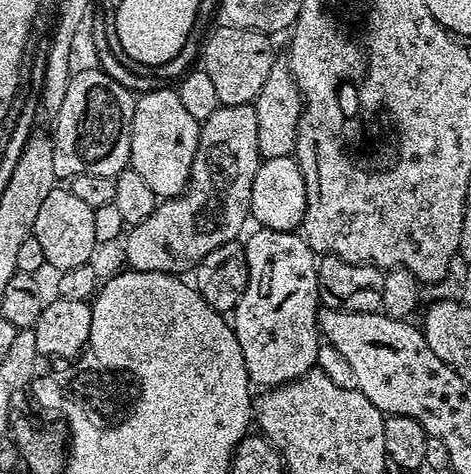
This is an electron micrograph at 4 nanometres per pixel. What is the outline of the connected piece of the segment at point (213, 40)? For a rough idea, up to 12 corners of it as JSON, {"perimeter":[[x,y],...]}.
{"perimeter":[[221,23],[199,61],[221,104],[256,101],[275,60],[268,33]]}

